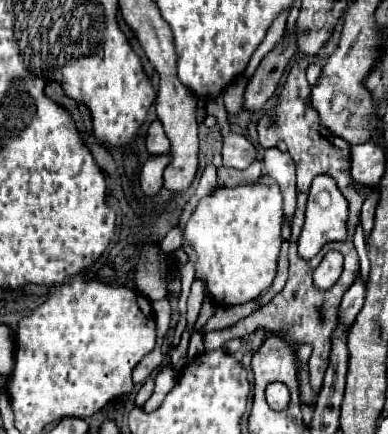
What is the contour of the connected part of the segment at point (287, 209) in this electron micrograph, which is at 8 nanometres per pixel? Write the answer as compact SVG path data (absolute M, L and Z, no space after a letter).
M266 149L264 151L264 173L272 175L282 191L284 197L284 219L286 223L292 223L294 211L296 211L296 173L294 173L294 161L288 153L282 153L280 149Z

